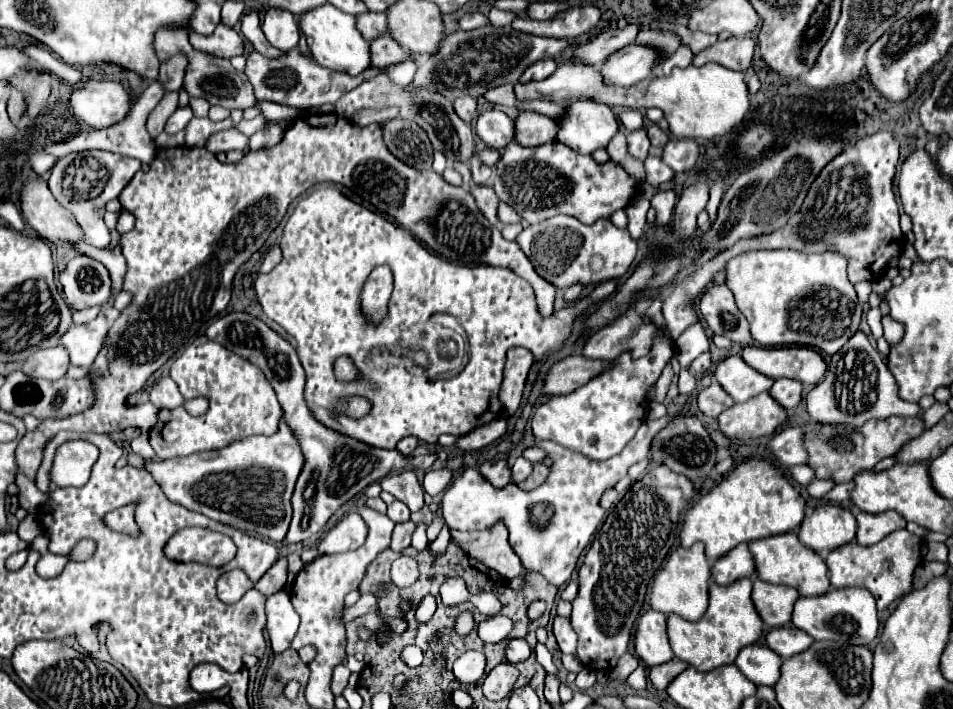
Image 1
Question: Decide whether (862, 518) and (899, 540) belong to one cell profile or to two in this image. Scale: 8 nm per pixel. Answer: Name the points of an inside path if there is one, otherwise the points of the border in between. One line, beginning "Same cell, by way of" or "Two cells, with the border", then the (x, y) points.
Two cells, with the border (855, 540), (855, 542), (863, 546), (875, 545), (894, 531), (906, 528)

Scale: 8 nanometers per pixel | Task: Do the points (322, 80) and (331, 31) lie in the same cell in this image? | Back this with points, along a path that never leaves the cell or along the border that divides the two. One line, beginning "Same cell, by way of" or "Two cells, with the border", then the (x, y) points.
Two cells, with the border (311, 56), (323, 68), (326, 68), (327, 70), (349, 73), (353, 76), (359, 75), (362, 71), (367, 70), (367, 68), (371, 66)

